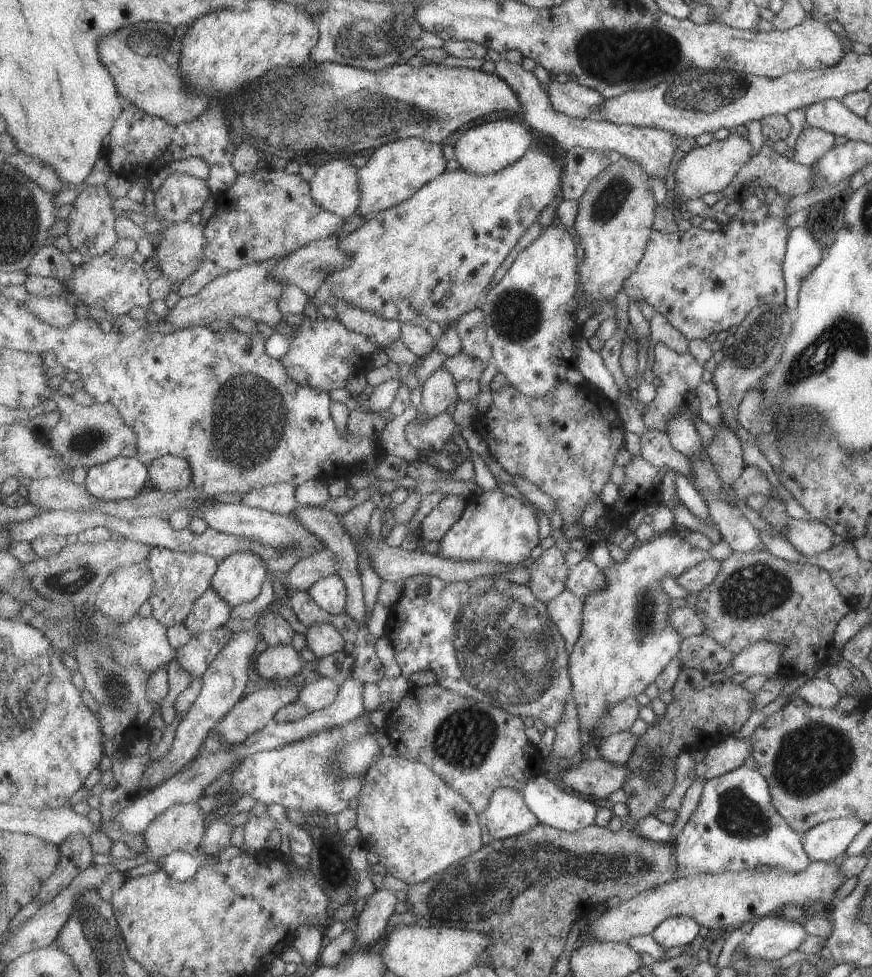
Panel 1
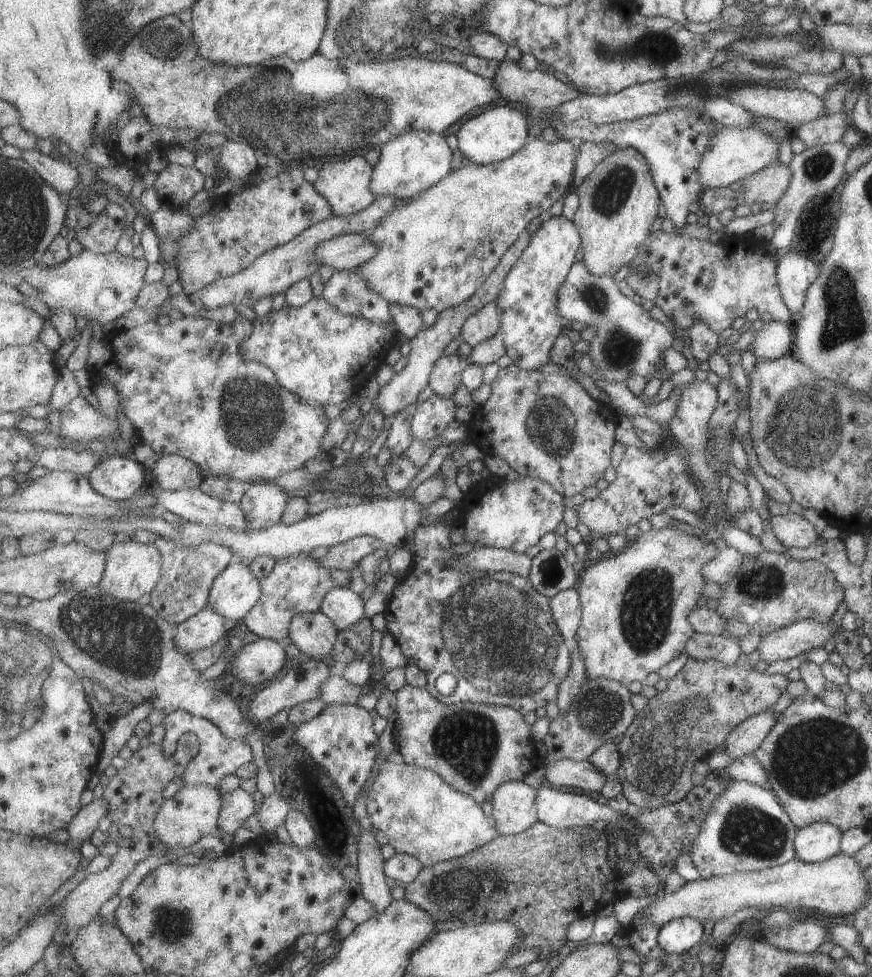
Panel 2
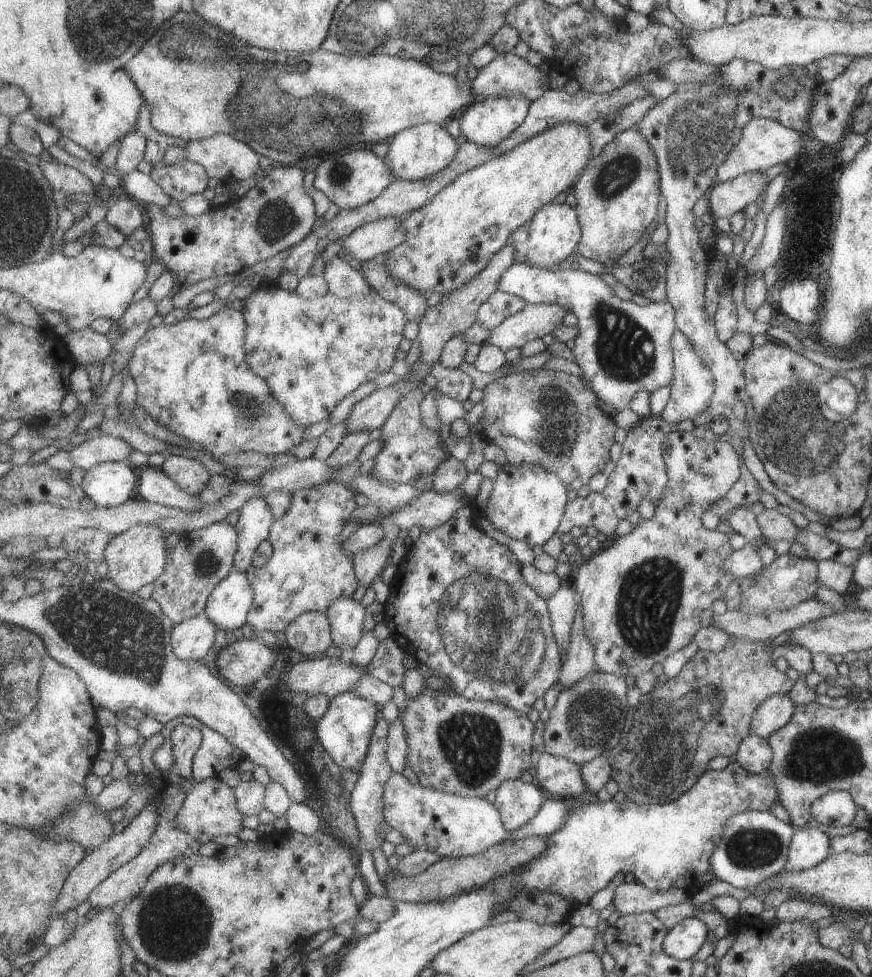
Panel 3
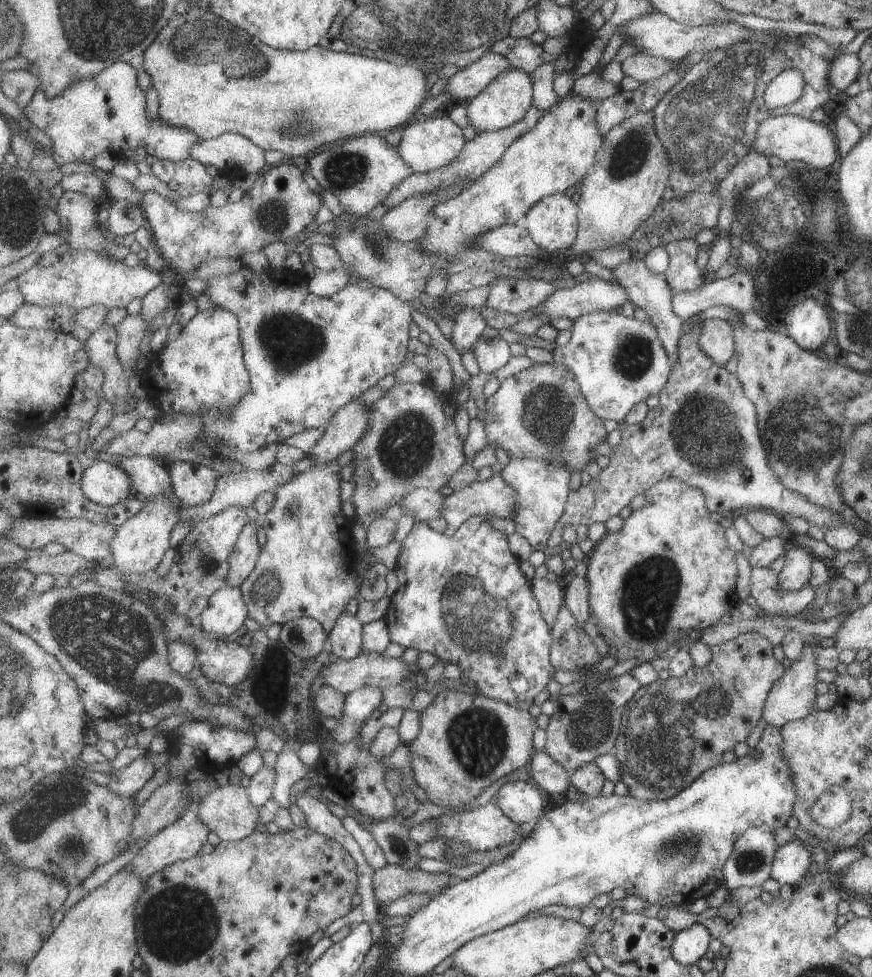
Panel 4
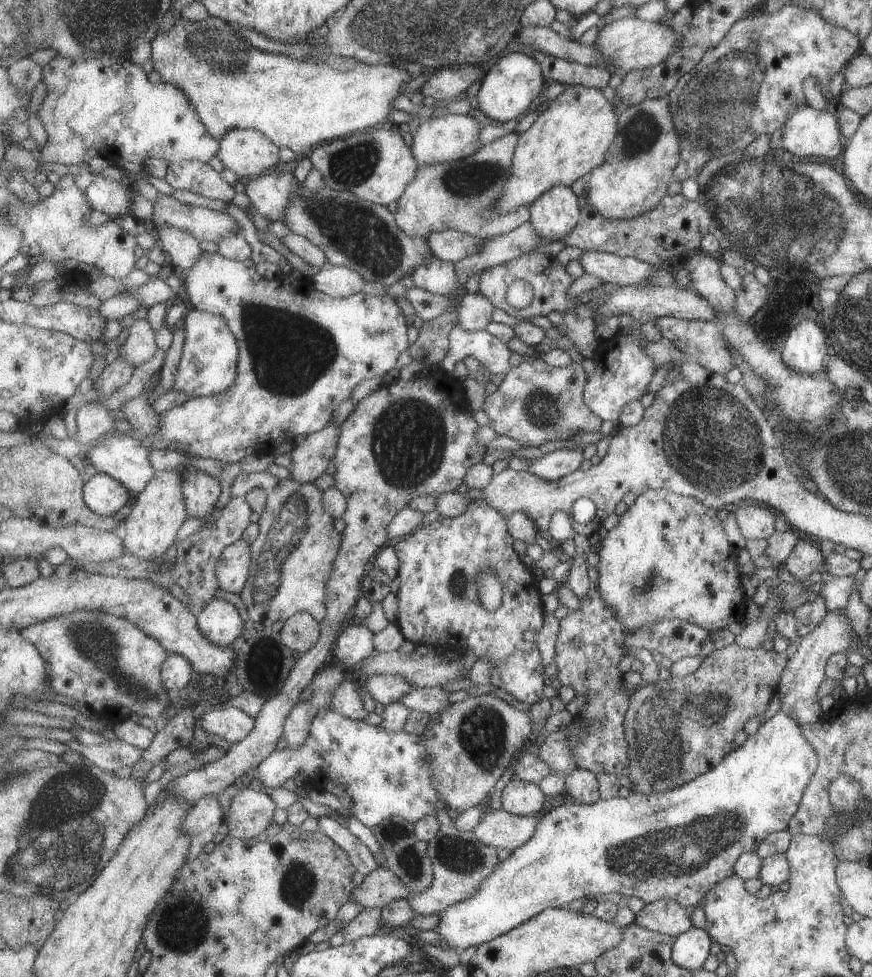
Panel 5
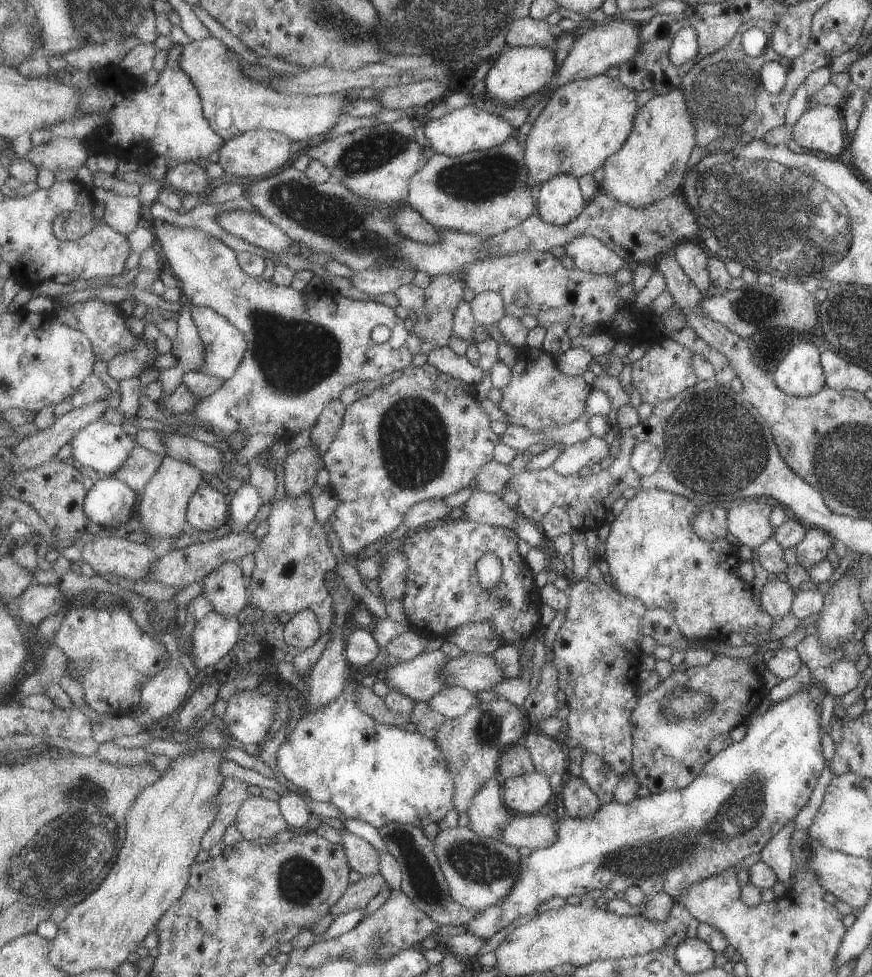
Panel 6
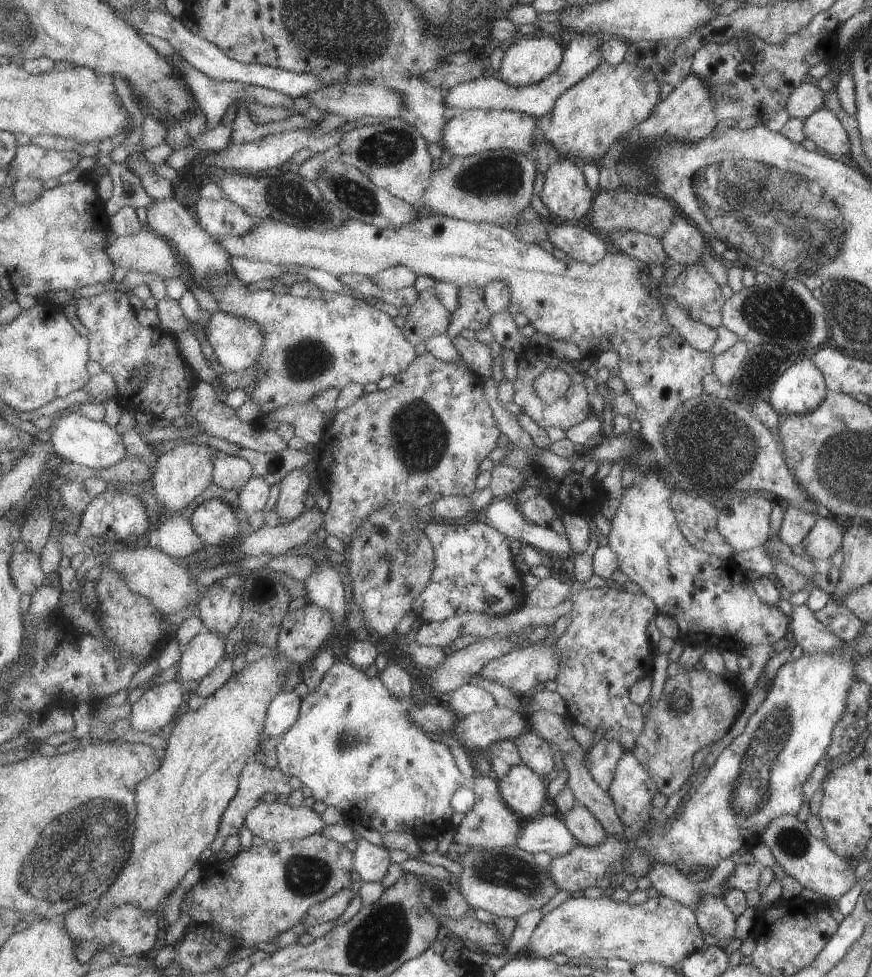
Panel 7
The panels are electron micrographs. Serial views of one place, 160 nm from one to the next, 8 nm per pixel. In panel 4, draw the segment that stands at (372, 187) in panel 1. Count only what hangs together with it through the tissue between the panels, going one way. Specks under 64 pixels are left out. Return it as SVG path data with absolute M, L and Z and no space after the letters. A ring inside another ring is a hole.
M449 116L414 119L404 128L398 150L401 158L413 168L414 173L427 173L448 166L465 149L465 134L459 124Z

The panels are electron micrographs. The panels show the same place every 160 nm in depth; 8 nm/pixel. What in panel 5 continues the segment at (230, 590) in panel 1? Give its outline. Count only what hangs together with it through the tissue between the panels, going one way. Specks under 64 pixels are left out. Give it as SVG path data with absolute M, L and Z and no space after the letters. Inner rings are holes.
M213 599L197 613L203 635L217 646L233 645L244 630L243 618L235 604L229 600Z

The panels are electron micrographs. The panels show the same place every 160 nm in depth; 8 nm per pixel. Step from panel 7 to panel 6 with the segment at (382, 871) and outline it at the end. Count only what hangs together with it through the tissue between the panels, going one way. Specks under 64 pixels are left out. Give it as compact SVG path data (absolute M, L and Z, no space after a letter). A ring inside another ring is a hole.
M346 829L340 835L341 844L346 850L349 865L353 870L359 872L362 877L376 876L381 872L379 870L381 854L377 852L375 846L369 844L365 838L359 838Z

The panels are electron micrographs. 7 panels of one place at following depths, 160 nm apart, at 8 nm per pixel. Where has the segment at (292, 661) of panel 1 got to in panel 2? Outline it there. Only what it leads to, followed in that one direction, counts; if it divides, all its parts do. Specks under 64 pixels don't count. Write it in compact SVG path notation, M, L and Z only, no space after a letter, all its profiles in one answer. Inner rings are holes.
M258 637L233 653L229 663L233 676L243 679L247 684L259 686L275 678L287 664L287 659L282 643Z

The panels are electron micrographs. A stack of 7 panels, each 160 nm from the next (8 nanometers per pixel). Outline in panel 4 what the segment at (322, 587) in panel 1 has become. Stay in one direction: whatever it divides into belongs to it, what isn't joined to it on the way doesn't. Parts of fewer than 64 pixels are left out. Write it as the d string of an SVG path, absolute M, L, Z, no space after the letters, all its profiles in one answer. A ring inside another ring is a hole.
M341 614L328 634L328 648L342 660L353 660L364 652L364 623L356 614Z

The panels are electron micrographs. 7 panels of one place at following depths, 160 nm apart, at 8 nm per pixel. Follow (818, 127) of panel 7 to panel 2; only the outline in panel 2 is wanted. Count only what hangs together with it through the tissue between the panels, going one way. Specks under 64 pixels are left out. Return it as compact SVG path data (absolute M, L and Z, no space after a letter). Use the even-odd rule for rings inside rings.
M749 125L747 128L723 126L714 137L710 146L702 155L696 171L703 190L727 186L736 180L749 177L777 159L779 144L775 137L762 131L759 127Z

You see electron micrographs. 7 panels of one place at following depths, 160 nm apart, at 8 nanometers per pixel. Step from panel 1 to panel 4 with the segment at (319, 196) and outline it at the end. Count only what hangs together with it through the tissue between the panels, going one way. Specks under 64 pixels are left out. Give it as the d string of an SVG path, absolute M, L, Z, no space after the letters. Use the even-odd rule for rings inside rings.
M365 134L365 136L349 138L343 144L334 144L332 148L319 152L310 160L309 172L321 188L337 196L345 211L358 217L365 216L373 208L383 205L385 198L393 192L393 188L414 174L413 168L401 158L398 148L389 146L384 135L380 134Z

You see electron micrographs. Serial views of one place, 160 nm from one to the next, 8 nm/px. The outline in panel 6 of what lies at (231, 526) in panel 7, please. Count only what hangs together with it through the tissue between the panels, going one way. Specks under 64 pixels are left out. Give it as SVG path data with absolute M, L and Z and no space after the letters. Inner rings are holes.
M206 484L189 500L188 524L198 531L217 530L229 523L229 513L225 494Z

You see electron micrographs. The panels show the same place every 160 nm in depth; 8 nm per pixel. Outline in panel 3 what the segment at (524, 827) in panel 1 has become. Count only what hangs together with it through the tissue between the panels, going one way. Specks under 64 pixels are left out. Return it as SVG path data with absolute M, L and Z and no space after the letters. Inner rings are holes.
M513 779L498 788L494 803L501 811L505 826L512 831L526 825L540 813L545 804L545 794L543 788L537 788L535 781L525 783Z

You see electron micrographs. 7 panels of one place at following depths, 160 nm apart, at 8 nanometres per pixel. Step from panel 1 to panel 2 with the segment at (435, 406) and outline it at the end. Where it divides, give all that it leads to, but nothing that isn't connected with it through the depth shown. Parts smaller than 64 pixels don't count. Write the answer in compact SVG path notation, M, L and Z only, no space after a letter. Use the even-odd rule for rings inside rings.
M458 354L443 355L433 367L429 384L430 392L453 397L457 387L463 383L463 373L467 365Z

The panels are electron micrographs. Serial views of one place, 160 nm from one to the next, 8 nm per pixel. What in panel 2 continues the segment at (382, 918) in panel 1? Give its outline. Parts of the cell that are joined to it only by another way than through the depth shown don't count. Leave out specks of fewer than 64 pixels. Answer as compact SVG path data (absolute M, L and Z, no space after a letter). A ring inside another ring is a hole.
M365 821L363 834L359 839L359 860L361 894L376 908L376 915L387 910L394 901L391 898L391 888L387 884L387 876L383 872L383 852L381 844L371 832L373 824Z

